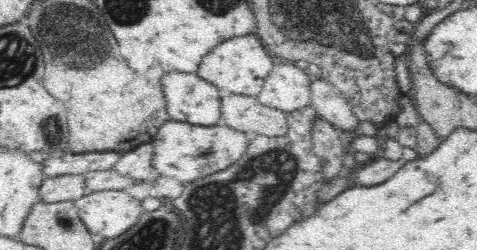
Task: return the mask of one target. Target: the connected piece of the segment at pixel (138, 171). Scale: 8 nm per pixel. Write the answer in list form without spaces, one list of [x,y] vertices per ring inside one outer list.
[[[140,145],[138,149],[122,153],[114,171],[118,176],[124,175],[131,183],[136,179],[150,179],[150,175],[155,173],[152,164],[153,156],[152,145]]]

